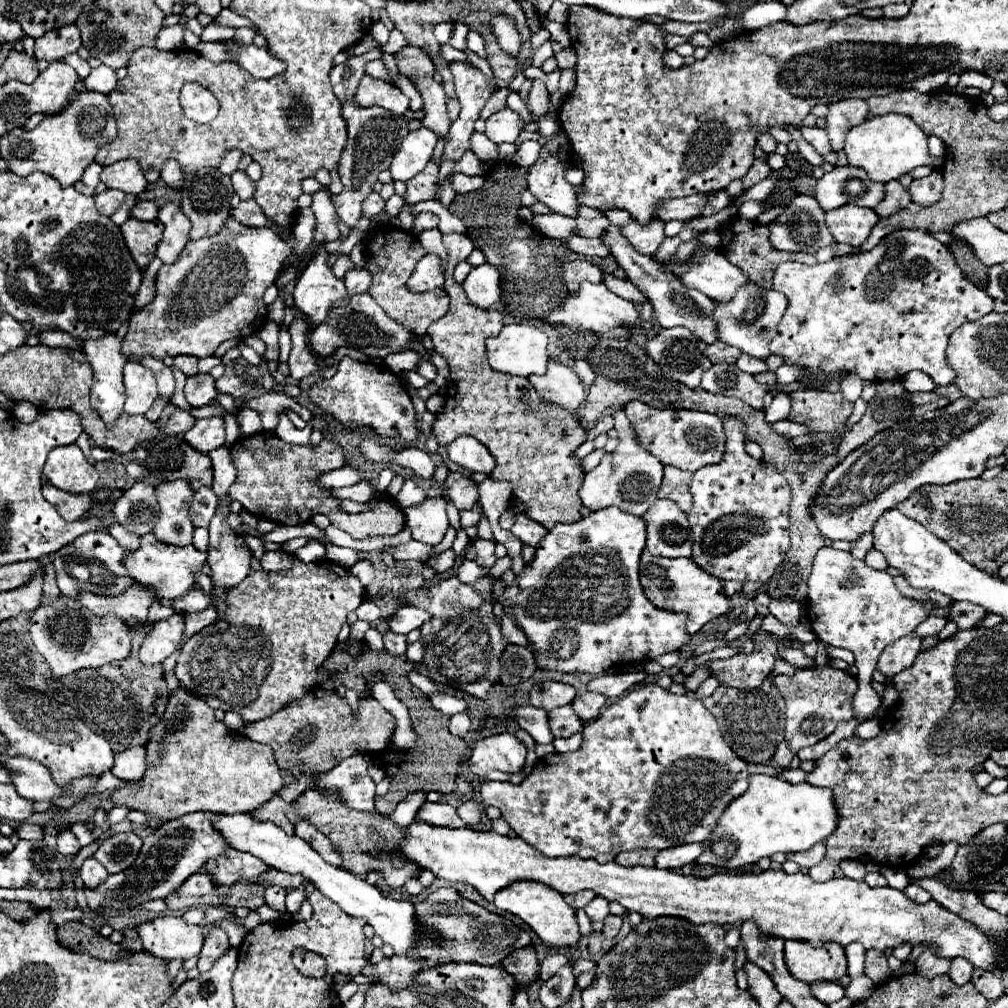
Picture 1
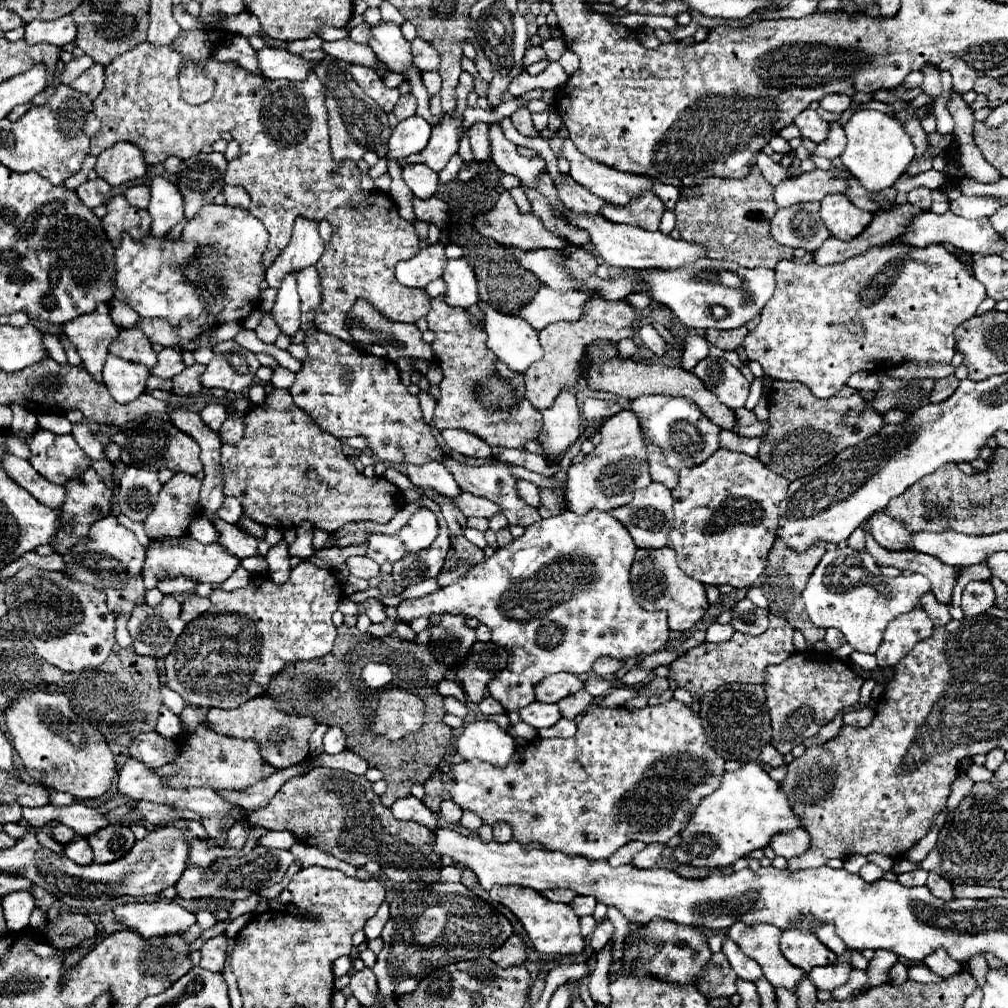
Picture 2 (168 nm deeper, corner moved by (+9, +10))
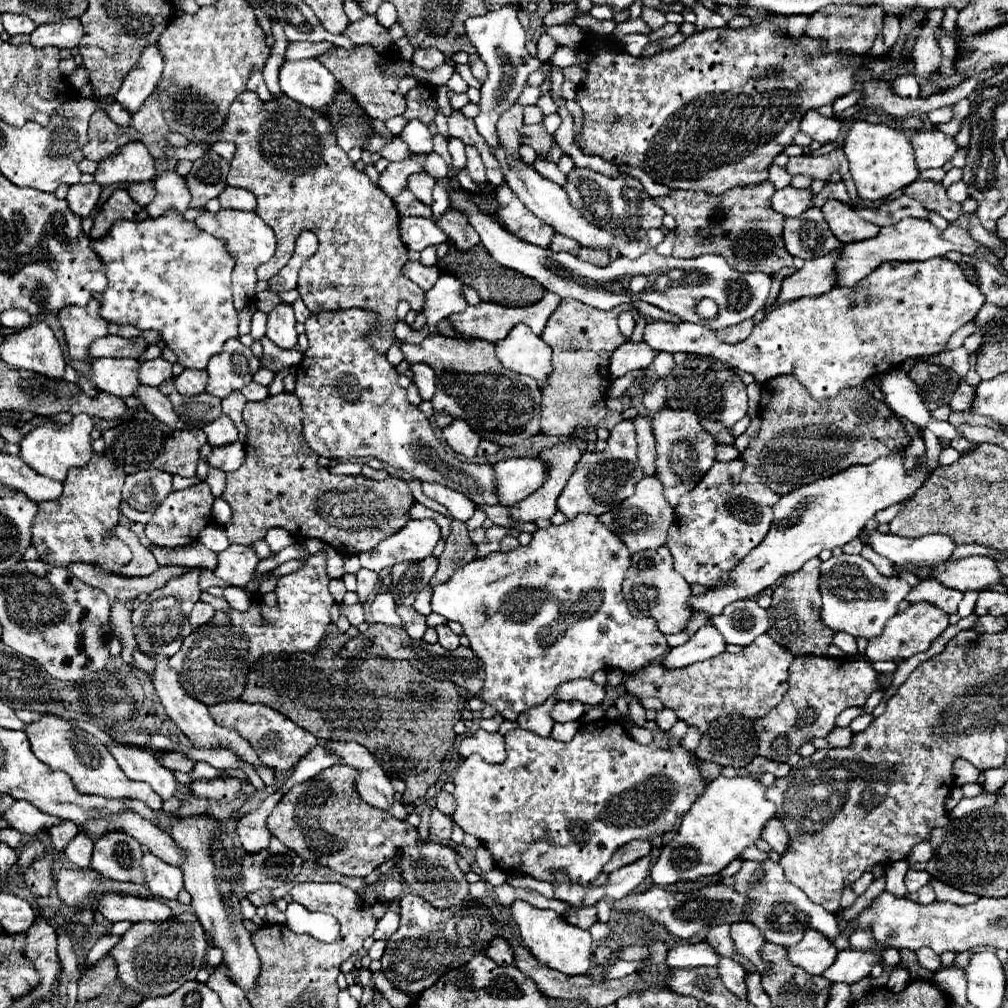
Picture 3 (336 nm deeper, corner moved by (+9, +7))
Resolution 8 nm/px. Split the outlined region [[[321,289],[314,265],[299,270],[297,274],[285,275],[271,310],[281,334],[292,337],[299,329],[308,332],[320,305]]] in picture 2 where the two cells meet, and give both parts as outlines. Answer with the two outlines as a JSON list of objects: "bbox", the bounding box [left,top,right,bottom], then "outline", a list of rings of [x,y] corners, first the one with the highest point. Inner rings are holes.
[{"bbox":[297,265,321,333],"outline":[[[314,265],[297,272],[297,290],[300,299],[301,329],[306,333],[313,326],[315,312],[321,301],[321,283]]]},{"bbox":[271,274,301,337],"outline":[[[297,274],[285,275],[281,286],[277,289],[275,303],[271,315],[279,332],[292,337],[301,329],[300,299],[297,290]]]}]

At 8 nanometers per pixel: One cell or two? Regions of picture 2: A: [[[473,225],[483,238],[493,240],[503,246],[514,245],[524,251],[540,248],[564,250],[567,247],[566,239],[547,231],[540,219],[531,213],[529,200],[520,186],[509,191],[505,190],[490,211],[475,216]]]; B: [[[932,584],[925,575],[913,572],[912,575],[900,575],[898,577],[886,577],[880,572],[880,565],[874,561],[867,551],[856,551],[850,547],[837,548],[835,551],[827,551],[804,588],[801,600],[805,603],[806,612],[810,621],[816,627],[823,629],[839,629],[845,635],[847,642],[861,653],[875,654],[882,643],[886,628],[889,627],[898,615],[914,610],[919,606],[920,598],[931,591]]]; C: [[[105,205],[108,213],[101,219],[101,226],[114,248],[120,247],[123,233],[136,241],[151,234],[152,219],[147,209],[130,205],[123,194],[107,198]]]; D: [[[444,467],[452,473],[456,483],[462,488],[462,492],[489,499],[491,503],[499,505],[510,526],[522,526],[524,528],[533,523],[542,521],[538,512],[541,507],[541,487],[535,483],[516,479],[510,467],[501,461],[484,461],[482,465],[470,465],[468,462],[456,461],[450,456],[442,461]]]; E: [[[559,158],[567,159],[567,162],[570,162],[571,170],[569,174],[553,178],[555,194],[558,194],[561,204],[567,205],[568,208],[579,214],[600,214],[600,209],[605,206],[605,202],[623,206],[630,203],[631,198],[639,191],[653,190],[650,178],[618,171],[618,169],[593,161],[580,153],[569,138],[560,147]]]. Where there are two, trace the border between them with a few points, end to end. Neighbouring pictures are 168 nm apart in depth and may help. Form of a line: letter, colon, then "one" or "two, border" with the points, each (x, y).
A: two, border (509, 191), (514, 205), (522, 213), (530, 212)
B: one
C: one
D: two, border (518, 479), (516, 481), (517, 494), (537, 509)
E: two, border (570, 173), (573, 178), (605, 201)

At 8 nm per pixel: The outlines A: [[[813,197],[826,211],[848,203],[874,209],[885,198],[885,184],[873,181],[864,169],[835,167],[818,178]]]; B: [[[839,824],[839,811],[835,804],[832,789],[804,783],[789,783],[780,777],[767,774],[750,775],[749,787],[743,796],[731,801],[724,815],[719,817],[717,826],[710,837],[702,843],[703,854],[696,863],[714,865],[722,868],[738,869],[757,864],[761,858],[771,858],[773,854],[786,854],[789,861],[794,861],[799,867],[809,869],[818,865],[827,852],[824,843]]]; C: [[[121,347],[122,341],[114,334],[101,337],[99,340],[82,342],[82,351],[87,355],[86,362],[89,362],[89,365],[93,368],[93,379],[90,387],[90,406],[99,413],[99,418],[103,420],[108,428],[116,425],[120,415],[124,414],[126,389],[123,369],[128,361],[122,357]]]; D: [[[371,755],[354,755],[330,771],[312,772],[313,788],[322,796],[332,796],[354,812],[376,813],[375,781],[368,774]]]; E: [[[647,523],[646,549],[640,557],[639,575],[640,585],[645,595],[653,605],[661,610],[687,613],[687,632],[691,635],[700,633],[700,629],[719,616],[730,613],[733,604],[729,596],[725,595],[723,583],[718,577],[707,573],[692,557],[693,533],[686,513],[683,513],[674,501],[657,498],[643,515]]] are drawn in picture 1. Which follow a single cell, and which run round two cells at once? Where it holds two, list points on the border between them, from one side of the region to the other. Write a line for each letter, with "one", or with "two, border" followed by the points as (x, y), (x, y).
A: one
B: two, border (823, 842), (819, 841), (806, 850), (786, 854)
C: one
D: one
E: two, border (646, 547), (651, 554), (689, 558)

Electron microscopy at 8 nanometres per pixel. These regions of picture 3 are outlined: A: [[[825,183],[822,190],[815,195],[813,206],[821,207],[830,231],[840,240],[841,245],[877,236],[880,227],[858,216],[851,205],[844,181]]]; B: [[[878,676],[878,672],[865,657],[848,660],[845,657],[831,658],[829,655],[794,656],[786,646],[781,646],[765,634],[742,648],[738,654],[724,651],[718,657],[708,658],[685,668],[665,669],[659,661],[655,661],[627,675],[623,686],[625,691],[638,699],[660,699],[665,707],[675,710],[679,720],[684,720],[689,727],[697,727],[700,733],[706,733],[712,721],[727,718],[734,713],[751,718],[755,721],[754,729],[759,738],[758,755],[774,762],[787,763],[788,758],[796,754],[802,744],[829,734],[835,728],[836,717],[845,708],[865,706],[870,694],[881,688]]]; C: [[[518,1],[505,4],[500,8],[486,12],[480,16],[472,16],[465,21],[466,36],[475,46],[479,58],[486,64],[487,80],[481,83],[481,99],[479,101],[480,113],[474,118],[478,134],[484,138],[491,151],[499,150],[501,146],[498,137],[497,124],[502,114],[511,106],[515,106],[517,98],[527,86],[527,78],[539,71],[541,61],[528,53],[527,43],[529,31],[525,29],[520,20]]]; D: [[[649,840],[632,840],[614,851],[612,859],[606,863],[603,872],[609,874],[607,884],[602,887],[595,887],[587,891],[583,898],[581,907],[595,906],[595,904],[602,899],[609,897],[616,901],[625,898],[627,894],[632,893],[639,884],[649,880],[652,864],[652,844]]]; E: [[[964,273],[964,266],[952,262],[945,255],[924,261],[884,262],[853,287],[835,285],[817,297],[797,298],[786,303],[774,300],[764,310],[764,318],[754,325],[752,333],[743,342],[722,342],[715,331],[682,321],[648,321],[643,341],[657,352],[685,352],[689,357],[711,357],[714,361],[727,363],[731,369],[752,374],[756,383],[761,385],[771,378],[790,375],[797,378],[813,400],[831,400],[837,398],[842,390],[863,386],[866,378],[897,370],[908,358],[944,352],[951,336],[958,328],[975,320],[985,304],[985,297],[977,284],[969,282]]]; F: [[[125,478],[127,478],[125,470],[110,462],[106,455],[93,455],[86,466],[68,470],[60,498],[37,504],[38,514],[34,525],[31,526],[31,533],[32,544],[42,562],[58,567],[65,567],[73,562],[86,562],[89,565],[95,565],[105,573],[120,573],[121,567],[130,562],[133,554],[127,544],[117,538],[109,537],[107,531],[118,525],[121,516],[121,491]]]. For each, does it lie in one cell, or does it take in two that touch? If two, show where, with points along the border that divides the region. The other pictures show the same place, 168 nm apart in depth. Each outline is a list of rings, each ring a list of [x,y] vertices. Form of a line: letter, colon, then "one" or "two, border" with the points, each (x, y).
A: two, border (850, 205), (844, 201), (829, 198), (820, 206)
B: two, border (795, 656), (788, 667), (788, 686), (783, 693), (782, 699), (768, 712), (754, 720)
C: one
D: two, border (650, 850), (644, 856), (620, 866), (609, 875)
E: one
F: one

